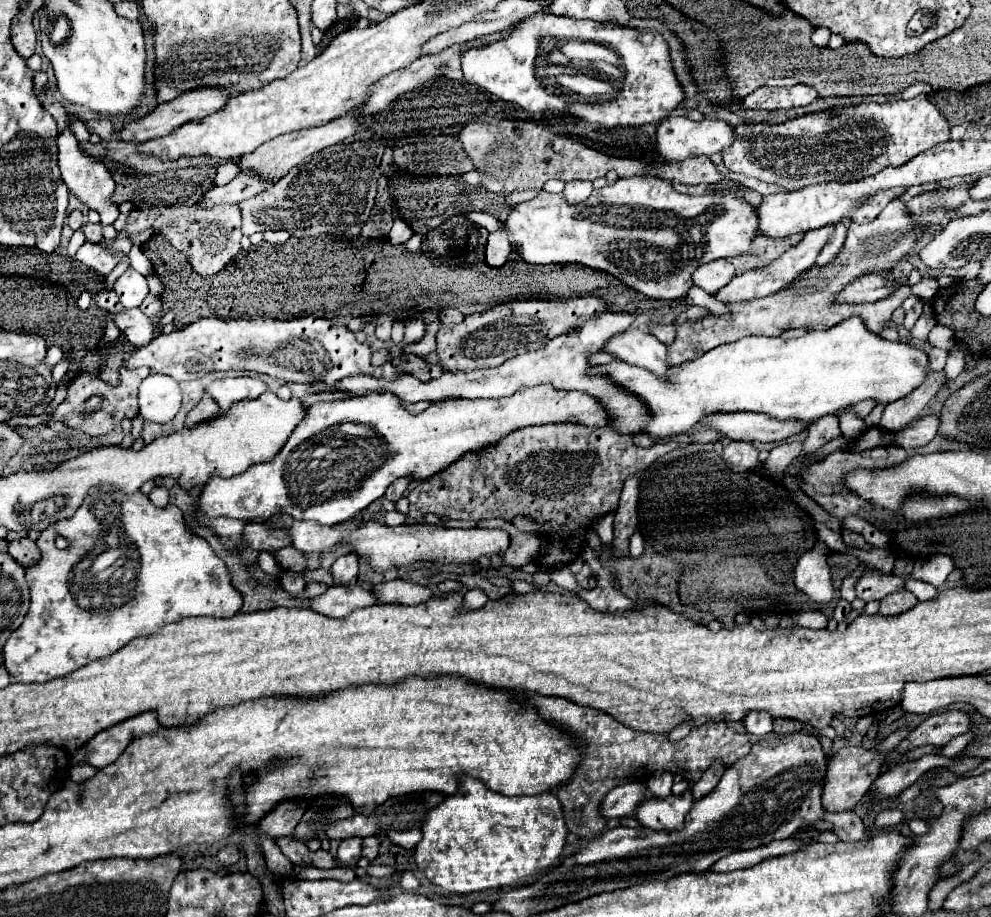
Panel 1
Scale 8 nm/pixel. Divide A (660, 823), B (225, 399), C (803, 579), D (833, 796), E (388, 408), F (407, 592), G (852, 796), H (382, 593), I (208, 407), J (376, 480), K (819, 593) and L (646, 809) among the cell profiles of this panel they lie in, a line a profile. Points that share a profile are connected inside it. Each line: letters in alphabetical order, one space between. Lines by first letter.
A L
B
C K
D G
E J
F H
I

